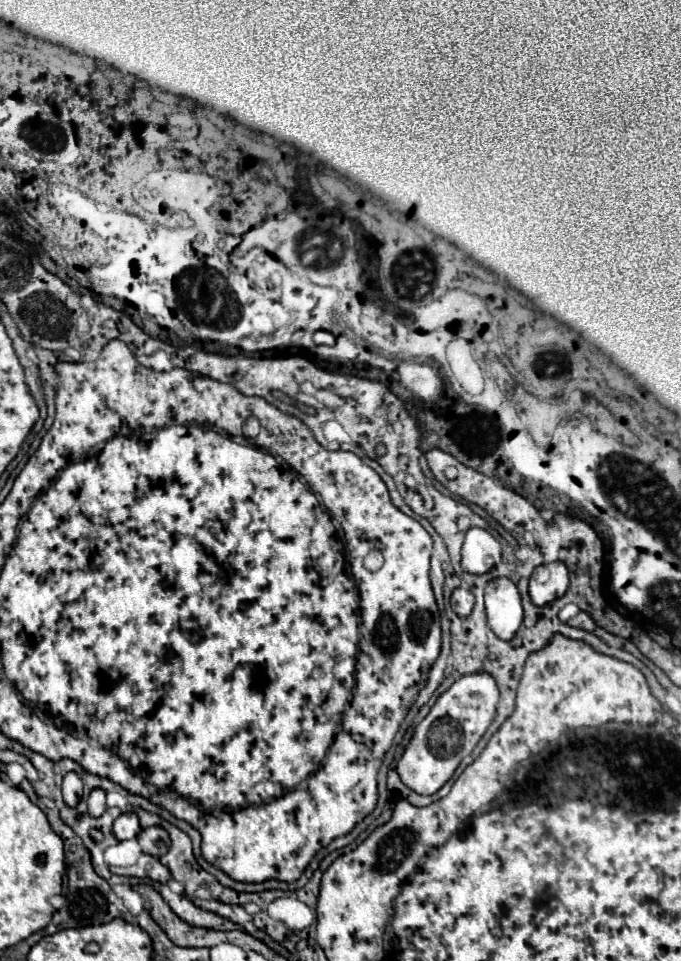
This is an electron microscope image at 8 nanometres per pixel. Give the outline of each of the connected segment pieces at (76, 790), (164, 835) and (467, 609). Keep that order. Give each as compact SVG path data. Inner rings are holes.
M68 772L64 776L64 782L62 782L62 794L64 794L64 802L70 806L70 808L76 808L80 798L82 798L82 780L76 772Z
M150 826L146 830L142 830L138 834L138 842L140 842L140 848L144 854L150 854L150 856L164 856L170 848L170 836L164 828L160 826Z
M456 588L456 590L452 592L450 604L452 604L452 610L454 610L460 618L466 618L466 616L472 612L474 596L472 596L468 590L464 590L464 588Z

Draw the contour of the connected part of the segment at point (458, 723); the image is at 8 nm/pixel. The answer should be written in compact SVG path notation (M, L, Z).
M478 672L458 678L450 690L436 700L430 714L416 726L412 740L398 760L398 774L402 776L402 782L418 794L438 792L490 726L492 718L496 716L496 702L498 686L490 674Z

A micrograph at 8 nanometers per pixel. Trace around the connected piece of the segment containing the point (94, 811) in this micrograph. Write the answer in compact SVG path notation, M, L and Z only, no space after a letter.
M94 790L88 798L88 814L98 818L104 814L104 810L106 810L106 794L102 790Z

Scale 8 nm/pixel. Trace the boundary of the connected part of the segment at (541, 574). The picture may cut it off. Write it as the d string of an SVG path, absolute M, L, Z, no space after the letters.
M562 562L538 566L530 578L530 598L536 606L558 600L568 590L568 570Z

